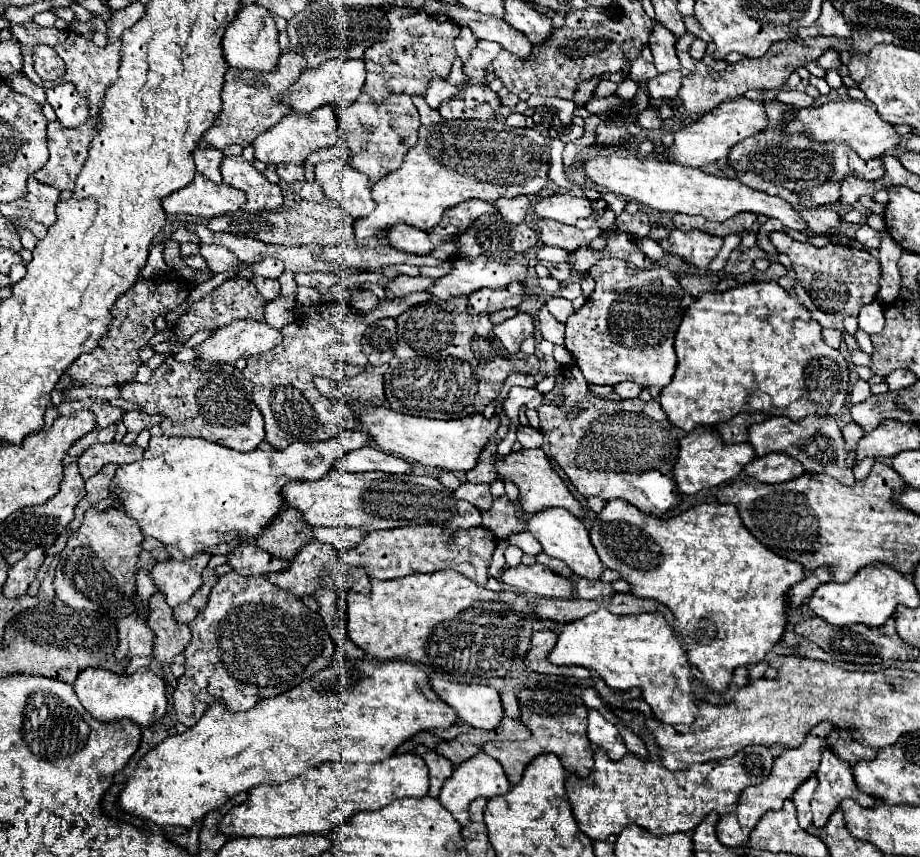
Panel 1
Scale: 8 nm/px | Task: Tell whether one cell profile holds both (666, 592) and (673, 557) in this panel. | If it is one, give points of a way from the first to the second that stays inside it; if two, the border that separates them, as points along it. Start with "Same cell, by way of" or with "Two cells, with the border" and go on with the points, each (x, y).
Same cell, by way of (669, 590)

